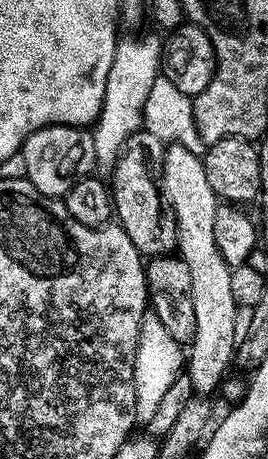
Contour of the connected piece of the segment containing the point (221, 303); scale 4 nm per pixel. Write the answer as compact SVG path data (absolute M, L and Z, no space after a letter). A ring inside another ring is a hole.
M168 143L163 153L161 191L175 213L178 255L183 257L185 266L189 266L189 274L193 274L193 311L197 318L197 334L191 340L185 356L185 373L192 379L193 392L207 398L228 375L237 347L237 305L229 283L232 268L225 258L221 258L215 237L215 219L220 201L213 186L209 186L209 178L205 178L202 159L178 143Z

